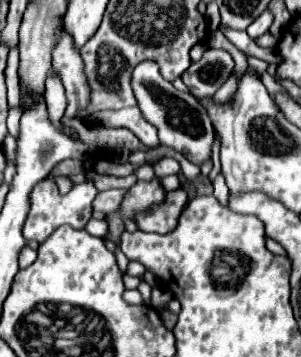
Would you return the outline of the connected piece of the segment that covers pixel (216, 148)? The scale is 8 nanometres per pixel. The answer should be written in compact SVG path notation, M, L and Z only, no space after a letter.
M217 135L216 138L214 139L213 146L212 146L212 162L213 162L213 168L208 176L208 179L210 182L213 182L213 180L216 178L216 176L219 174L221 170L221 165L220 165L220 145L221 145L221 140L220 136Z

